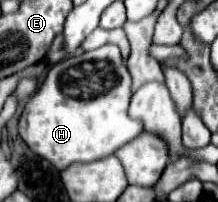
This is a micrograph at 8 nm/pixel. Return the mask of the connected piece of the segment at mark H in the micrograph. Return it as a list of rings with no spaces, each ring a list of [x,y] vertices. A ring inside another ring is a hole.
[[[104,45],[56,63],[36,91],[36,97],[24,107],[18,129],[36,155],[62,171],[76,161],[88,163],[114,155],[144,131],[144,123],[128,115],[130,97],[132,75],[120,47]]]

